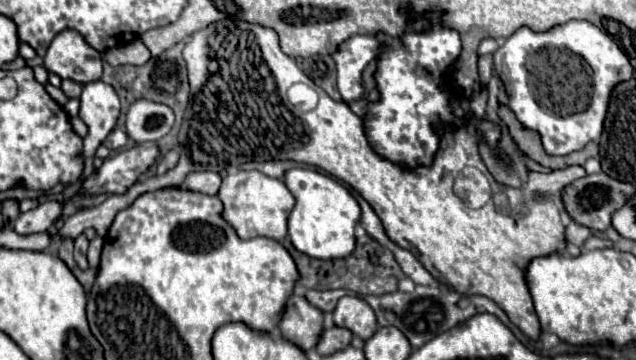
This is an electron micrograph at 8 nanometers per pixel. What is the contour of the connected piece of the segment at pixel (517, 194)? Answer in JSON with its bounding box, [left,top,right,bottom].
[59,19,585,339]

